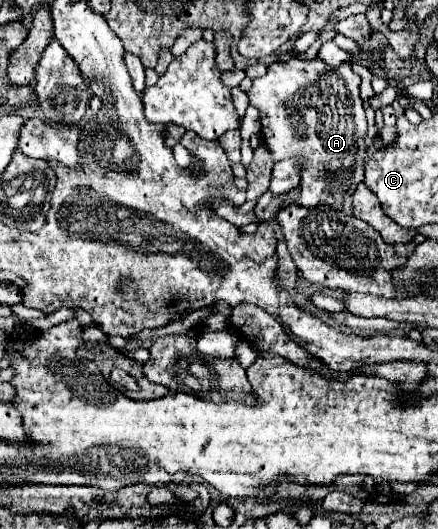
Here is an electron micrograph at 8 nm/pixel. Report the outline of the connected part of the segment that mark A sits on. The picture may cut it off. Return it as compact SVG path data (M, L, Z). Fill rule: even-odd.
M292 57L288 63L272 63L264 77L254 79L252 89L248 91L250 103L260 111L264 147L270 151L272 161L282 159L304 159L300 169L300 195L294 201L286 201L286 205L330 205L346 215L352 215L352 195L354 189L364 181L364 157L366 157L366 133L368 123L362 107L362 99L358 95L360 77L352 71L350 65L328 67L320 59L302 61Z

